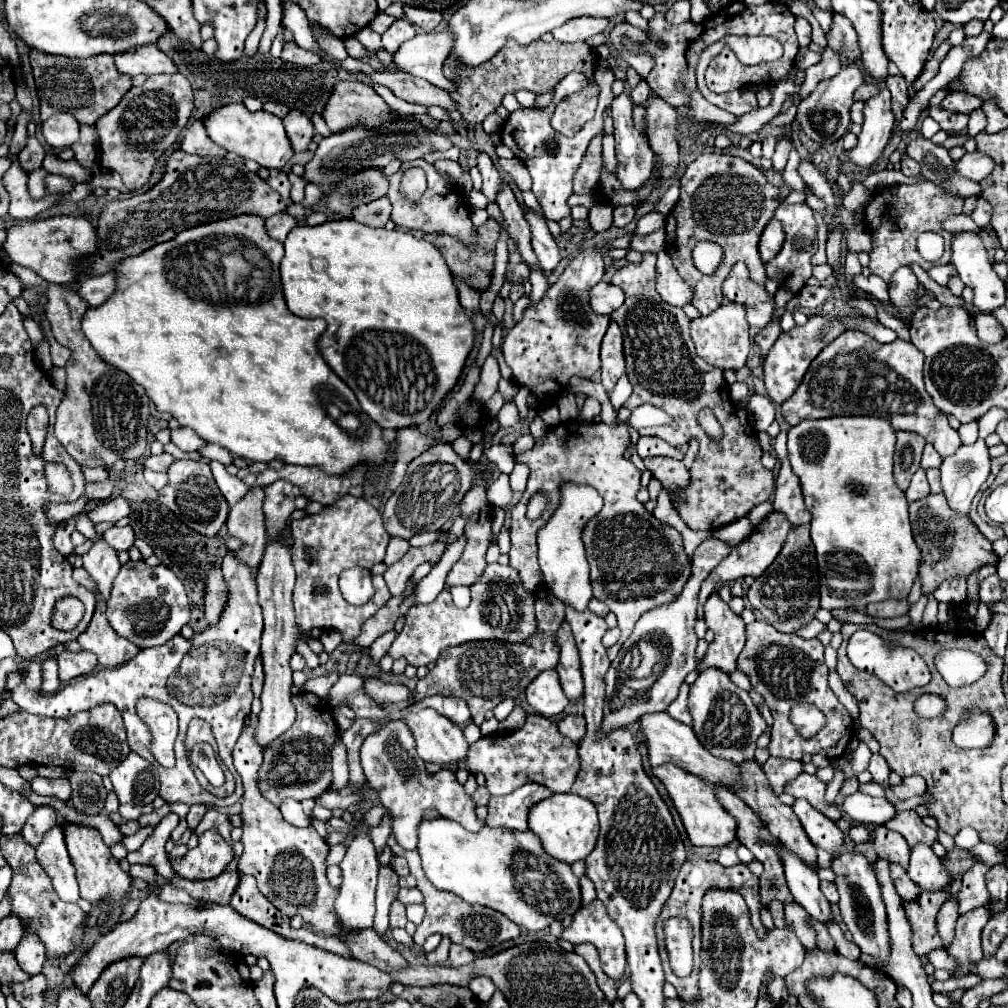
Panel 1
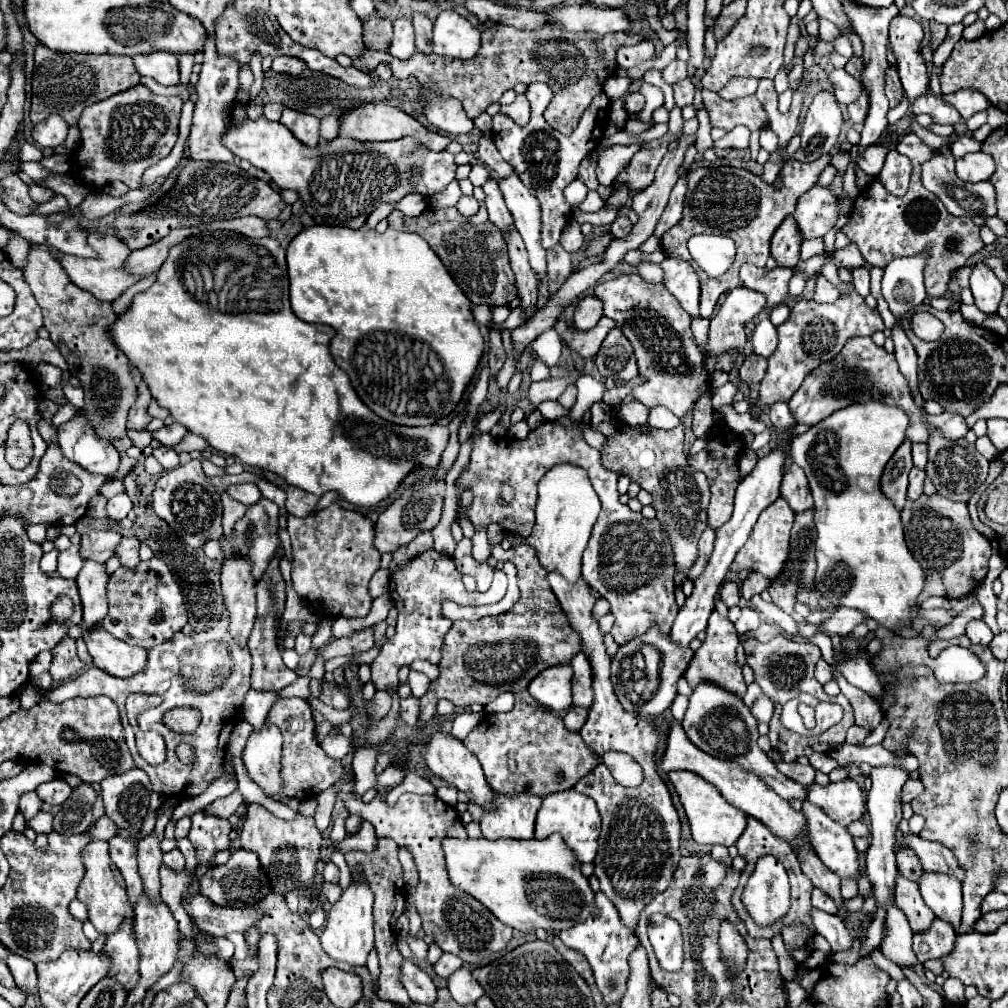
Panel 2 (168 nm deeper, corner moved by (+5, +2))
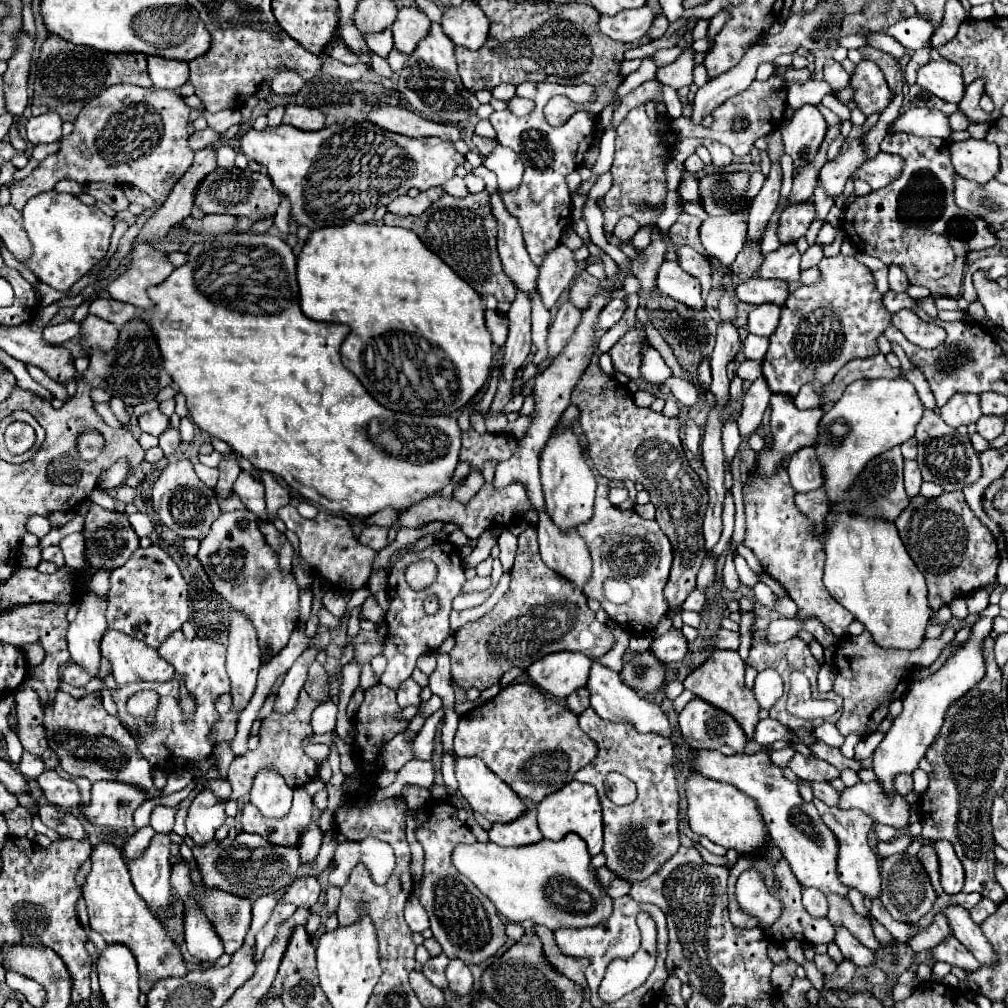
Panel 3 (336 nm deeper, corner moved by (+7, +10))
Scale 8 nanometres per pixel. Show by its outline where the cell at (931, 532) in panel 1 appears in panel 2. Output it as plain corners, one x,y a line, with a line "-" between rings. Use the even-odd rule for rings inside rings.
923,494
917,500
907,500
901,512
901,522
905,528
905,542
925,572
925,590
919,596
919,604
929,596
967,596
987,576
991,544
975,530
967,512
967,504
951,502
941,494

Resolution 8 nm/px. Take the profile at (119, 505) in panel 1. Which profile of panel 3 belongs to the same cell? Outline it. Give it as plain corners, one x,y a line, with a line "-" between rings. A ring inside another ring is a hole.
121,484
121,486
115,490
115,498
117,498
119,502
129,504
129,502
133,502
133,498
135,498
135,488
131,488
131,486
127,486
127,484

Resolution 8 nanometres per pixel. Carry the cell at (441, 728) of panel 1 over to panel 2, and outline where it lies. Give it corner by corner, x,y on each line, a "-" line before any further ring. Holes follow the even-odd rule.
437,732
433,734
433,738
429,740
429,744
425,746
425,752
423,752
423,758
427,762
427,766
431,768
433,774
441,776
445,782
449,782
451,786
455,786
457,790
465,792
469,802
481,806
483,810
493,810
493,802
495,802
495,790
489,786
485,774
483,774
483,768
479,764
479,760
463,746
461,740
457,738
451,738
451,734
443,734
443,732

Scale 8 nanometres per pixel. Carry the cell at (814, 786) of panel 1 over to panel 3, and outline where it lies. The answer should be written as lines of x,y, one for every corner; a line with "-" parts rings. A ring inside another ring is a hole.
857,782
853,788
845,788
843,792
839,792
839,802
837,808
859,808
863,810
867,816
873,818
873,822
881,822
881,824
889,824
893,828
905,828
907,820
909,820
909,804
905,802
903,796
895,794
893,800
885,798
883,788
877,782

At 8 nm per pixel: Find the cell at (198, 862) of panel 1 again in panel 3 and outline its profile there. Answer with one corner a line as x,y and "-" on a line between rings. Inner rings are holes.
209,790
199,792
189,806
189,814
185,818
187,836
197,844
203,846
205,842
215,838
215,832
225,822
225,802
213,796

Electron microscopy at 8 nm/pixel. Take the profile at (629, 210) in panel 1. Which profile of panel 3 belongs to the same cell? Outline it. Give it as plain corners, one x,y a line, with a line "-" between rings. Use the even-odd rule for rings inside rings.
623,216
623,218
617,222
617,226
613,228
613,234
615,234
621,242
629,242
637,230
639,230
639,224
637,224
633,218

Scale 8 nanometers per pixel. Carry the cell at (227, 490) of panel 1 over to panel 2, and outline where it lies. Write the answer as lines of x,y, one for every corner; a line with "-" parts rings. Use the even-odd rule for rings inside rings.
255,484
231,486
227,492
229,492
235,500
239,500
241,504
245,504
245,506
253,506
253,504
257,504
257,502
261,500
261,492
259,492
259,488
257,488

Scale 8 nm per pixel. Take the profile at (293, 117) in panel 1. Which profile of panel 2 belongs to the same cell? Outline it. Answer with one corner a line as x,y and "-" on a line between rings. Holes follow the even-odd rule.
283,110
281,116
281,124
287,126
293,136
305,146
315,146
319,142
319,122
319,118
295,110

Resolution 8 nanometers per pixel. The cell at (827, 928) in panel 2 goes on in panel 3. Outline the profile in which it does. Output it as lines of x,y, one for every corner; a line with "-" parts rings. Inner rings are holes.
835,926
835,944
841,948
843,956
857,966
867,966
873,962
873,952
861,946
861,942
857,942
857,938
853,938
843,926

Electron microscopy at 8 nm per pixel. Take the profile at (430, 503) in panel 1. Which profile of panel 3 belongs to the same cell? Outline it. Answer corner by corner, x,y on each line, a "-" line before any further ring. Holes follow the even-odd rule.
367,526
361,536
359,536
359,542
373,548
373,550
383,550
389,546
389,538
387,538
387,532
389,528
387,526

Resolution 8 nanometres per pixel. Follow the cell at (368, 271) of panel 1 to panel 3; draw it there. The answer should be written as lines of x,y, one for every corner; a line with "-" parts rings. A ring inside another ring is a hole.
349,224
349,226
327,226
325,230
313,230
303,244
299,256
297,256
297,282
299,282
299,304
305,316
321,322
343,322
351,330
347,338
341,344
341,362
359,378
359,382
365,386
365,390
385,408
393,412
403,414
427,414
427,416
447,416
465,406
485,384
491,368
493,368
493,342
485,328
485,306
477,292
461,280
437,254
433,254
411,230
405,228
389,228
389,226
377,226
377,224

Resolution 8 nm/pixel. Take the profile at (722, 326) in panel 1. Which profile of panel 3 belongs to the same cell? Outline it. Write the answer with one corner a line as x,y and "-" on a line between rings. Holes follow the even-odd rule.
751,278
747,282
737,284
735,294
741,302
755,306
774,303
783,306
785,298
789,296
789,284
781,280
761,280
761,278

